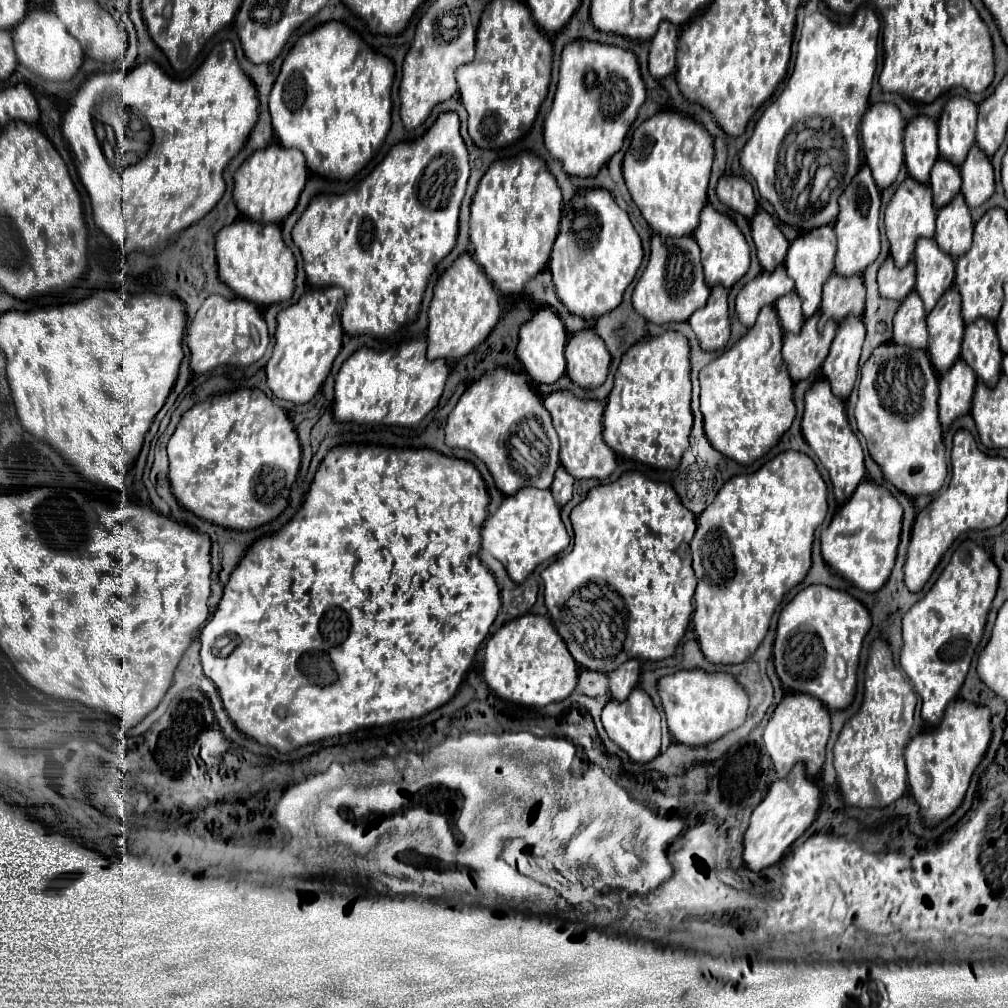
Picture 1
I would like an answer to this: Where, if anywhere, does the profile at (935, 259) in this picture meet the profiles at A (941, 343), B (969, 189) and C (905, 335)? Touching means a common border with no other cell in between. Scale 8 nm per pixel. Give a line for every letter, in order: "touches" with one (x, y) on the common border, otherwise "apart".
A: touches (940, 297)
B: apart
C: touches (922, 300)

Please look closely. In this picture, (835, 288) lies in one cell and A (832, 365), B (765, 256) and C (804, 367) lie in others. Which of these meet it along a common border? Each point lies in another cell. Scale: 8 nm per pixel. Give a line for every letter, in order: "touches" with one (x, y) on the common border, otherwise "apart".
A: touches (850, 314)
B: apart
C: touches (827, 318)

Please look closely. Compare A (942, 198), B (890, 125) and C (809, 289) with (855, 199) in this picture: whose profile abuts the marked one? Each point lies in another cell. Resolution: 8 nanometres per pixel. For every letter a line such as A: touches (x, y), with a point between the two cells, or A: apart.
A: apart
B: touches (872, 175)
C: touches (835, 248)

